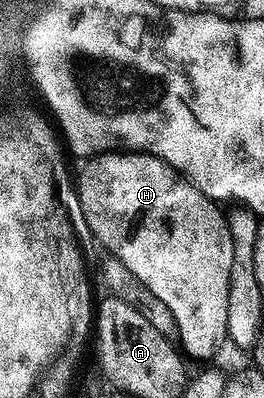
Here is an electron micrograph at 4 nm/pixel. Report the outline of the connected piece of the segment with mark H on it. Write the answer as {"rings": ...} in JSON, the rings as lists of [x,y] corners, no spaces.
{"rings":[[[116,150],[114,152],[105,152],[94,158],[88,159],[83,168],[83,173],[79,176],[79,208],[83,211],[83,220],[87,223],[87,228],[107,247],[106,251],[110,255],[116,256],[169,310],[171,322],[174,331],[179,332],[178,343],[183,343],[182,351],[188,357],[192,356],[195,360],[207,360],[222,344],[227,340],[227,319],[229,318],[229,282],[231,281],[231,271],[233,270],[233,234],[228,217],[223,216],[223,212],[218,203],[210,200],[197,186],[193,186],[184,176],[181,175],[173,166],[166,164],[161,158],[150,156],[147,152],[128,152],[126,150]]]}

